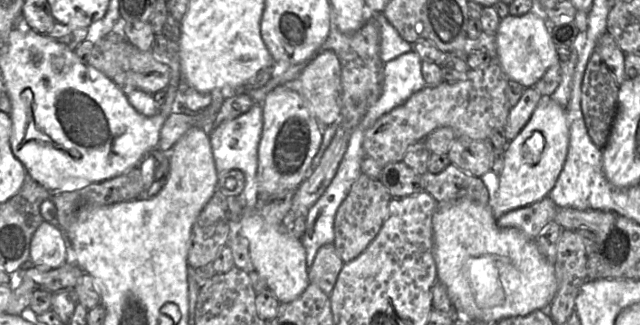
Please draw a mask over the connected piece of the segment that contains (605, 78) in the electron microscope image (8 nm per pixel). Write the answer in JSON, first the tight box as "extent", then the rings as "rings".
{"extent":[581,52,619,149],"rings":[[[598,52],[591,55],[582,81],[581,110],[592,142],[604,149],[617,111],[619,85]]]}

